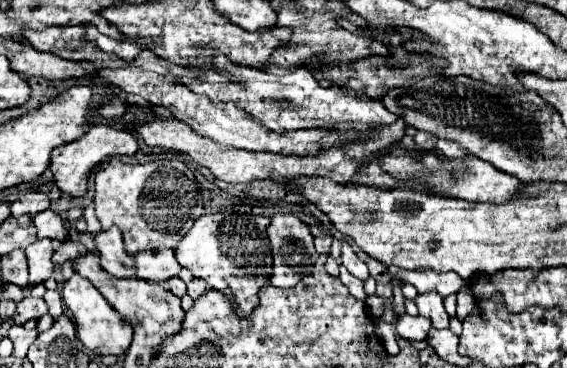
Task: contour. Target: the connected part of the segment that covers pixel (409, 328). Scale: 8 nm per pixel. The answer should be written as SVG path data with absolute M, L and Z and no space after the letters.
M404 313L404 315L400 315L398 321L396 321L398 335L400 335L402 339L408 339L408 341L416 341L416 339L418 339L418 341L424 341L426 335L428 335L428 331L430 331L430 327L432 327L430 319L422 317L422 315L412 317L412 315Z

